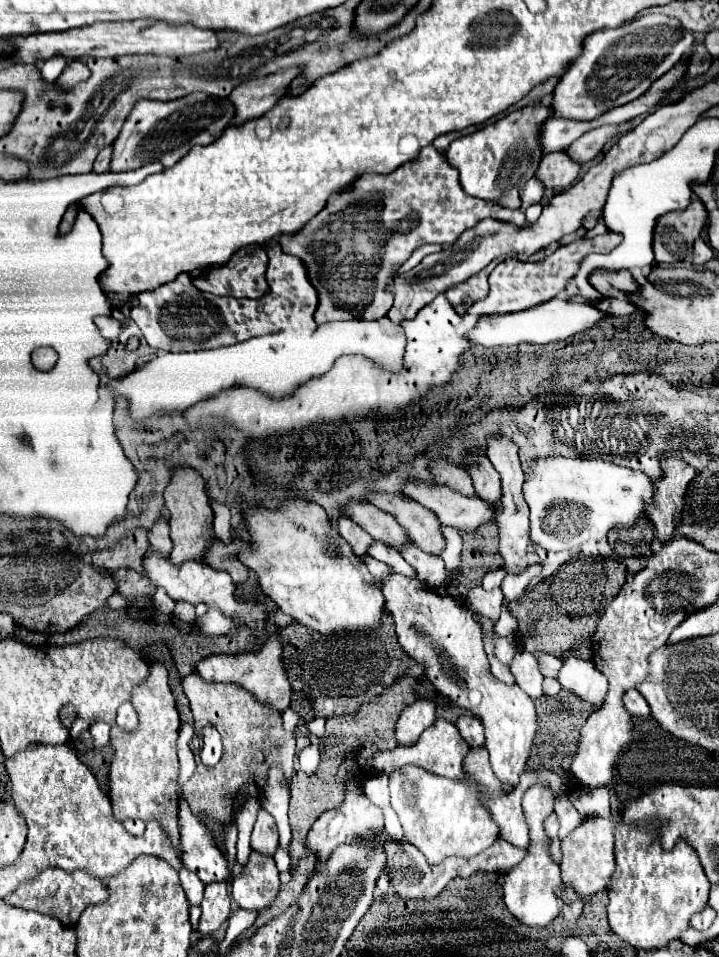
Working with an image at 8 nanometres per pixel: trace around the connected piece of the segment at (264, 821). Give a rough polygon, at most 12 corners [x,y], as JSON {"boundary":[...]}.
{"boundary":[[259,809],[251,847],[273,855],[279,847],[277,825]]}

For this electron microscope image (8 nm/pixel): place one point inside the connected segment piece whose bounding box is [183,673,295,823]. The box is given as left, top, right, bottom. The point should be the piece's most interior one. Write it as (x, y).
(254, 740)

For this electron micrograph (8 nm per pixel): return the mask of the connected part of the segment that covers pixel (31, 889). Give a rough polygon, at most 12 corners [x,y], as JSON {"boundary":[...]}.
{"boundary":[[45,869],[5,895],[13,907],[75,927],[103,903],[107,883],[87,871]]}

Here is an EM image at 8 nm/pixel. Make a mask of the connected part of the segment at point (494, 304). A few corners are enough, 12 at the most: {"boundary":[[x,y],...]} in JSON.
{"boundary":[[621,235],[561,245],[543,261],[515,257],[489,275],[473,315],[541,305],[575,275],[579,261],[609,253]]}

